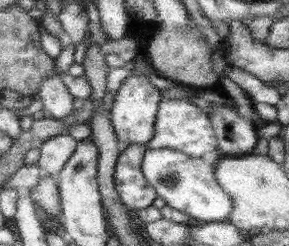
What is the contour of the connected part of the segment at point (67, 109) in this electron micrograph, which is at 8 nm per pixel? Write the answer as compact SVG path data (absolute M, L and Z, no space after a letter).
M59 74L44 79L38 95L44 109L48 110L53 117L64 119L73 111L73 97L68 93L68 86Z

